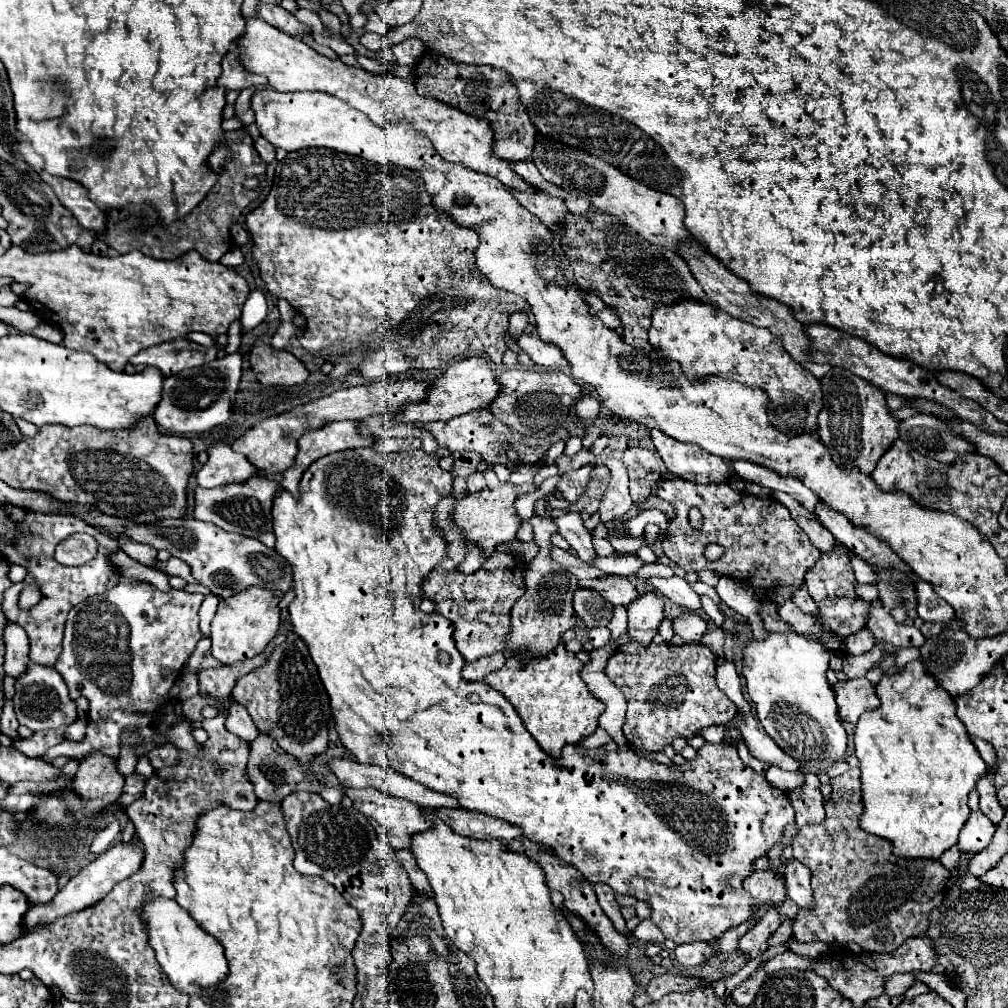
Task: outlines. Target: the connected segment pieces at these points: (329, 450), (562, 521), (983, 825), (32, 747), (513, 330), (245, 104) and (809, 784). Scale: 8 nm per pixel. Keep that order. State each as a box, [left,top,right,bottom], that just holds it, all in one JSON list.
[[281,422,375,498],[553,512,597,562],[957,810,995,852],[13,734,47,758],[509,310,527,340],[235,86,263,126],[789,774,823,824]]

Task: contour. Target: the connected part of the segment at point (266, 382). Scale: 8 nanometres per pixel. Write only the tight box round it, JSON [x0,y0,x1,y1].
[249,342,309,388]

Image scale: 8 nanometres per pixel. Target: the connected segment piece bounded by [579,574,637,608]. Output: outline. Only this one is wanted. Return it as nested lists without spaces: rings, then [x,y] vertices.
[[[607,576],[603,580],[579,580],[581,588],[591,588],[597,590],[605,600],[609,600],[615,606],[629,606],[637,598],[635,586],[625,578],[625,576]]]

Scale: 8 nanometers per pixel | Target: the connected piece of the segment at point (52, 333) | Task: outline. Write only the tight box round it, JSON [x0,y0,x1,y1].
[31,322,63,344]

